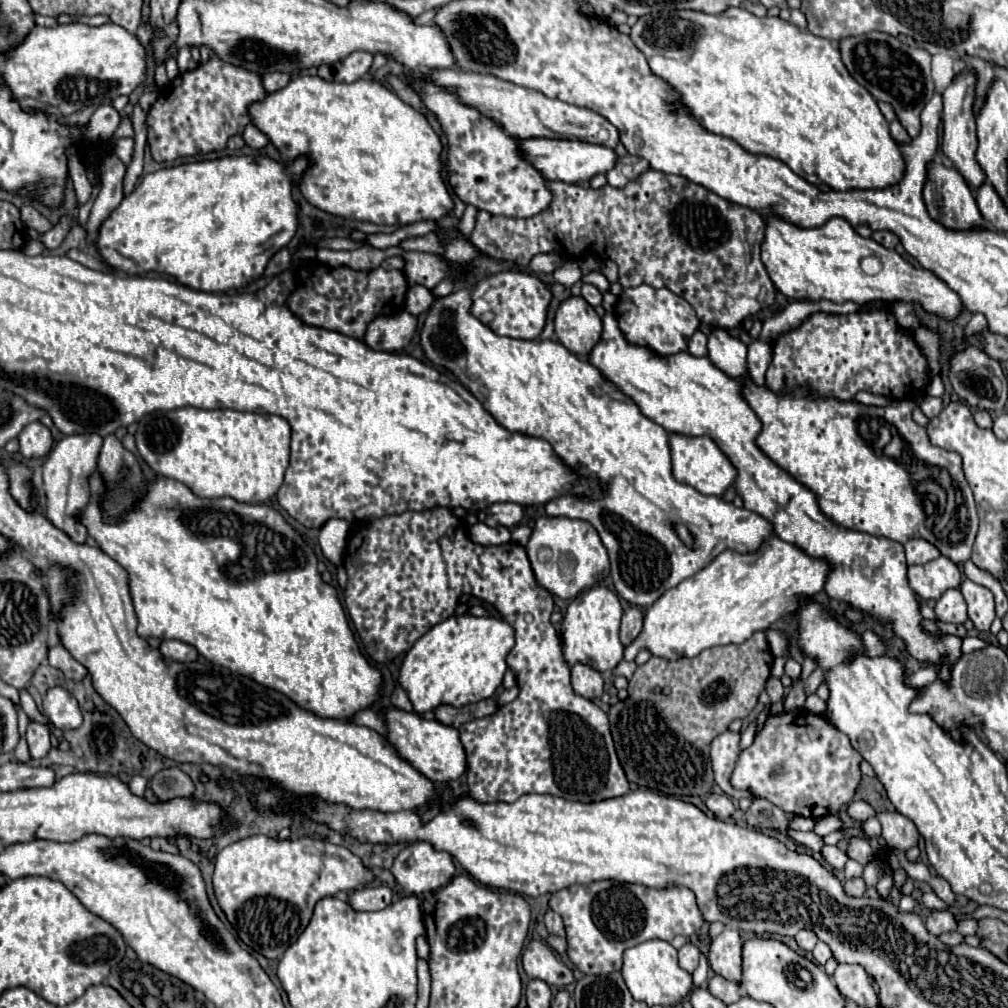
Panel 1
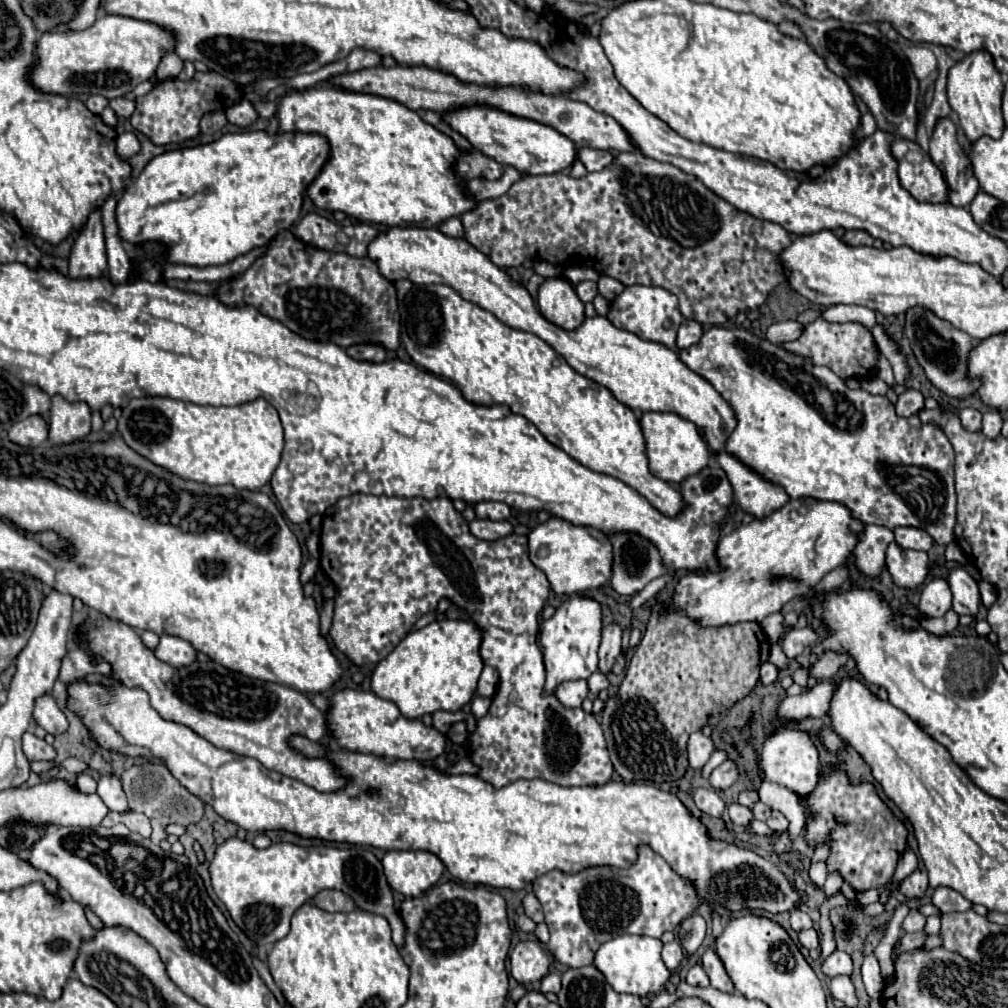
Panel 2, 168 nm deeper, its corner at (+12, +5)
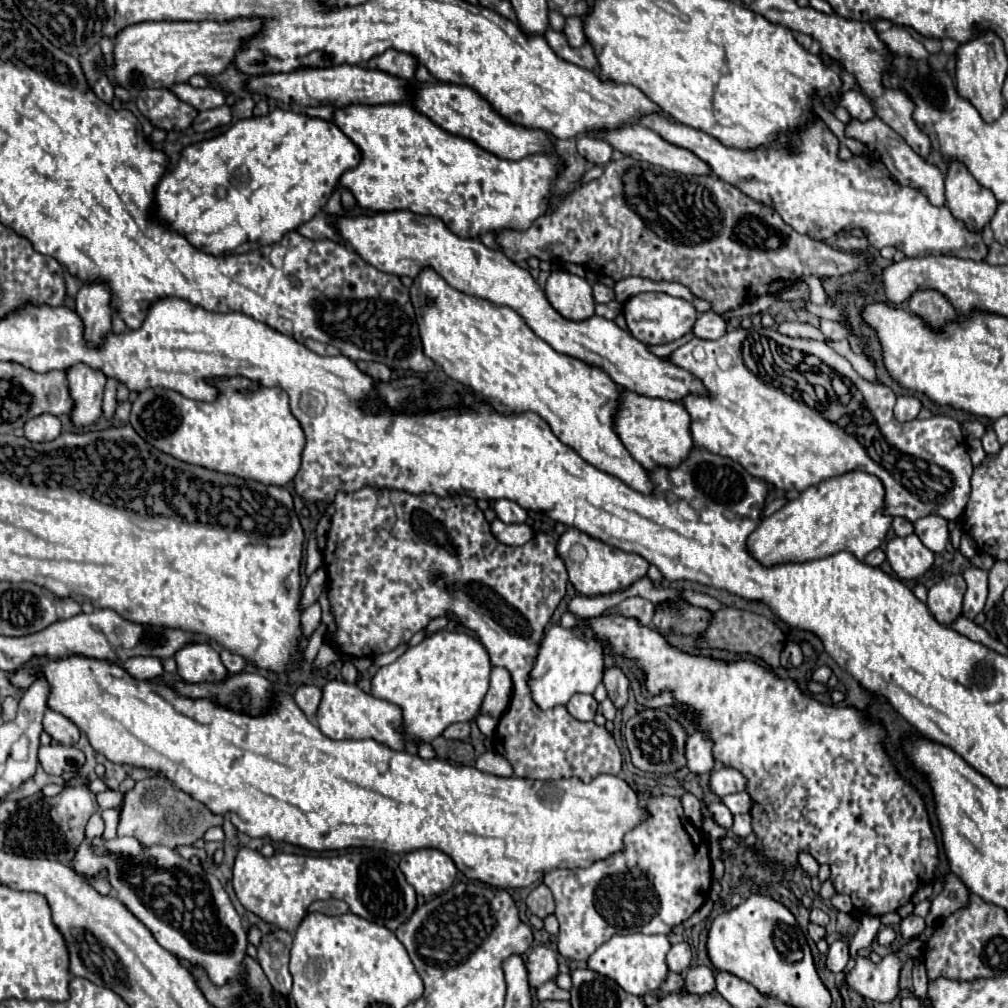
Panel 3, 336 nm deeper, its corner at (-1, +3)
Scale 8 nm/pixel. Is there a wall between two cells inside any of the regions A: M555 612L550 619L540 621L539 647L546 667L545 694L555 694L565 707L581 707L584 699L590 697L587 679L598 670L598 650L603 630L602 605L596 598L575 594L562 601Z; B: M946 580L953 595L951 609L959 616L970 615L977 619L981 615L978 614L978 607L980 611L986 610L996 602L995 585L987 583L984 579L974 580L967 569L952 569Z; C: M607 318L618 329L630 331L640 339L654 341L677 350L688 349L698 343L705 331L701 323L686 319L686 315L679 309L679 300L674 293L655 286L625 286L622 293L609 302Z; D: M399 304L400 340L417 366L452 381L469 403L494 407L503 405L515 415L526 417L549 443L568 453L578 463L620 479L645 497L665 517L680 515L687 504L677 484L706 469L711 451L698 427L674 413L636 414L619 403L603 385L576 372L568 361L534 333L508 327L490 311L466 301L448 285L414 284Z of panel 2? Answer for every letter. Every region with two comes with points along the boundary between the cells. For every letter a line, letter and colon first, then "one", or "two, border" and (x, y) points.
A: two, border (586, 679), (564, 680), (555, 689), (555, 693)
B: two, border (977, 581), (980, 595), (982, 608)
C: two, border (686, 319), (679, 325), (676, 331), (675, 344), (677, 348)
D: two, border (640, 415), (639, 424), (645, 441), (649, 469), (659, 478), (676, 484)

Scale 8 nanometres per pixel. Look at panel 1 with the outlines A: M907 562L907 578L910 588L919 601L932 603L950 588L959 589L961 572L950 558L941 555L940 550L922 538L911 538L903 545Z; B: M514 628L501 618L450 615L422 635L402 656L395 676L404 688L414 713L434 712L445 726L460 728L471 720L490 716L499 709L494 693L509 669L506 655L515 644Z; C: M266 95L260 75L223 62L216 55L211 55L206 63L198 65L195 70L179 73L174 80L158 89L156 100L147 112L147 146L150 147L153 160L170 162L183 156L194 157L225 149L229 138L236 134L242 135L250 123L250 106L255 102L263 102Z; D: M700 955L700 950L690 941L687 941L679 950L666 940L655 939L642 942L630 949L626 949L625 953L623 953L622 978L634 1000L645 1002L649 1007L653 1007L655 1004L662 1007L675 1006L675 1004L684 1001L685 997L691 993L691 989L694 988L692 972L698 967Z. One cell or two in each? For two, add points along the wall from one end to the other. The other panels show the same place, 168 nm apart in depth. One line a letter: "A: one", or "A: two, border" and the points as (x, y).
A: two, border (941, 555), (924, 563), (907, 565)
B: two, border (493, 697), (486, 697), (474, 703), (467, 703), (461, 706), (440, 704), (433, 711)
C: one
D: two, border (677, 950), (678, 963), (691, 975)

